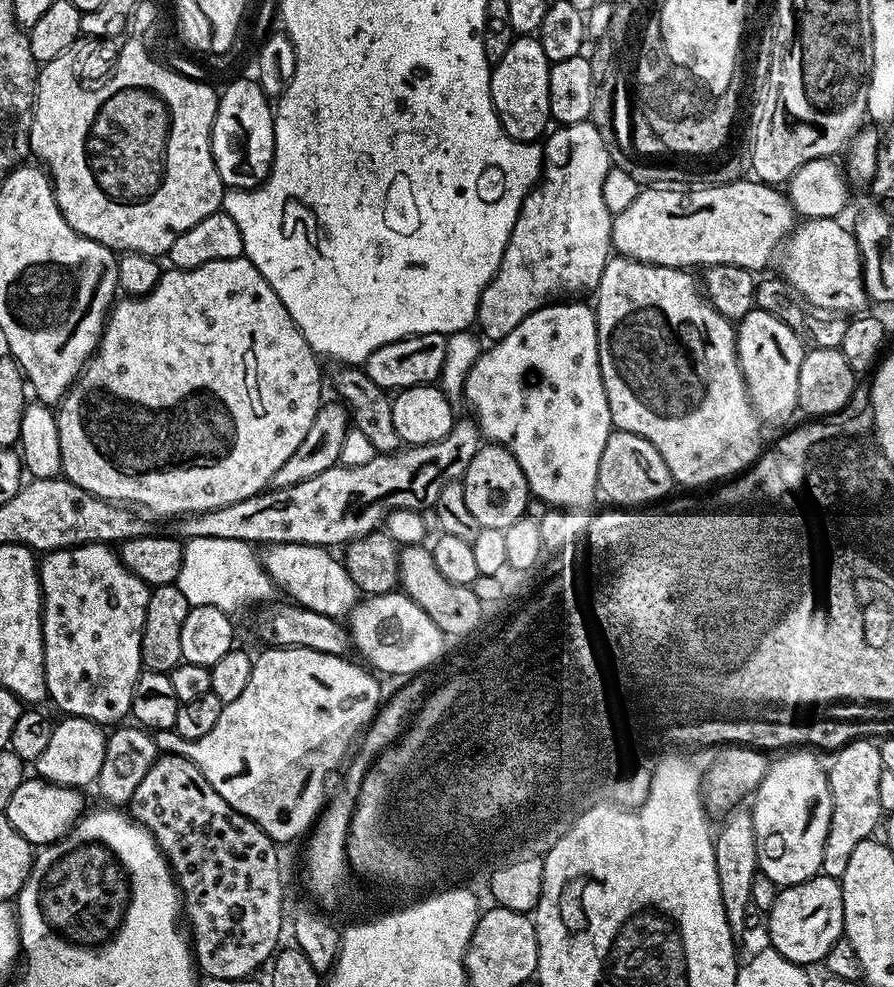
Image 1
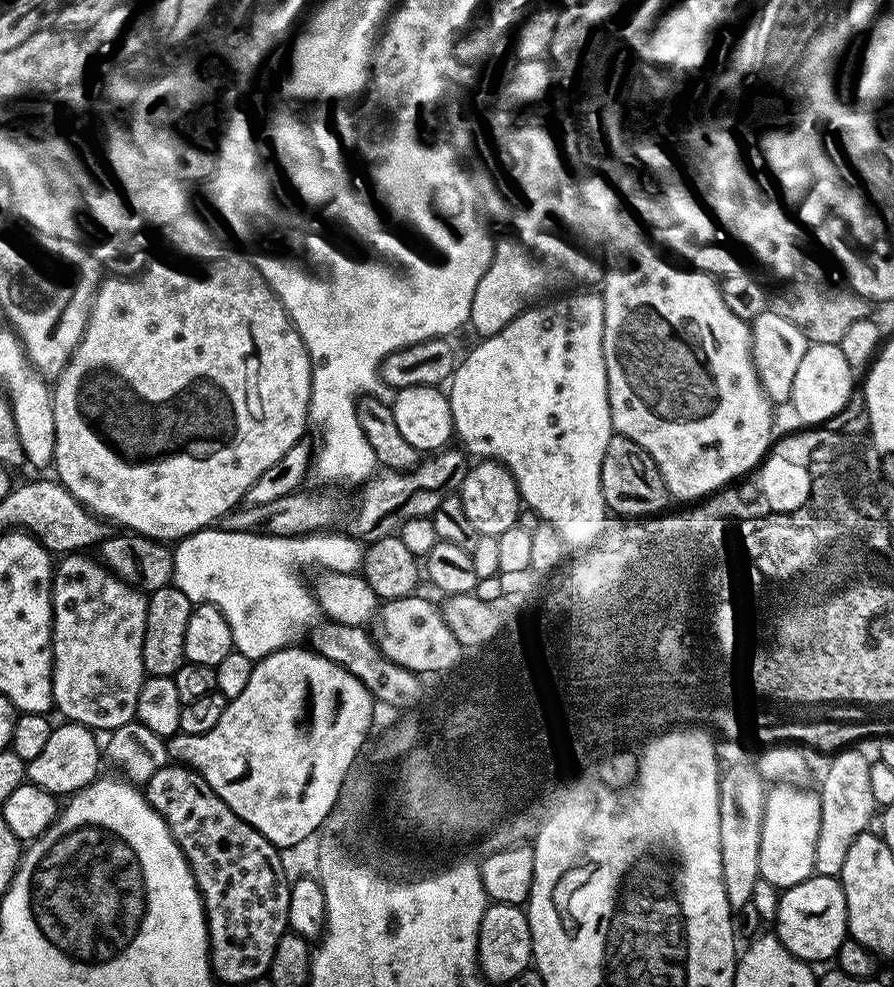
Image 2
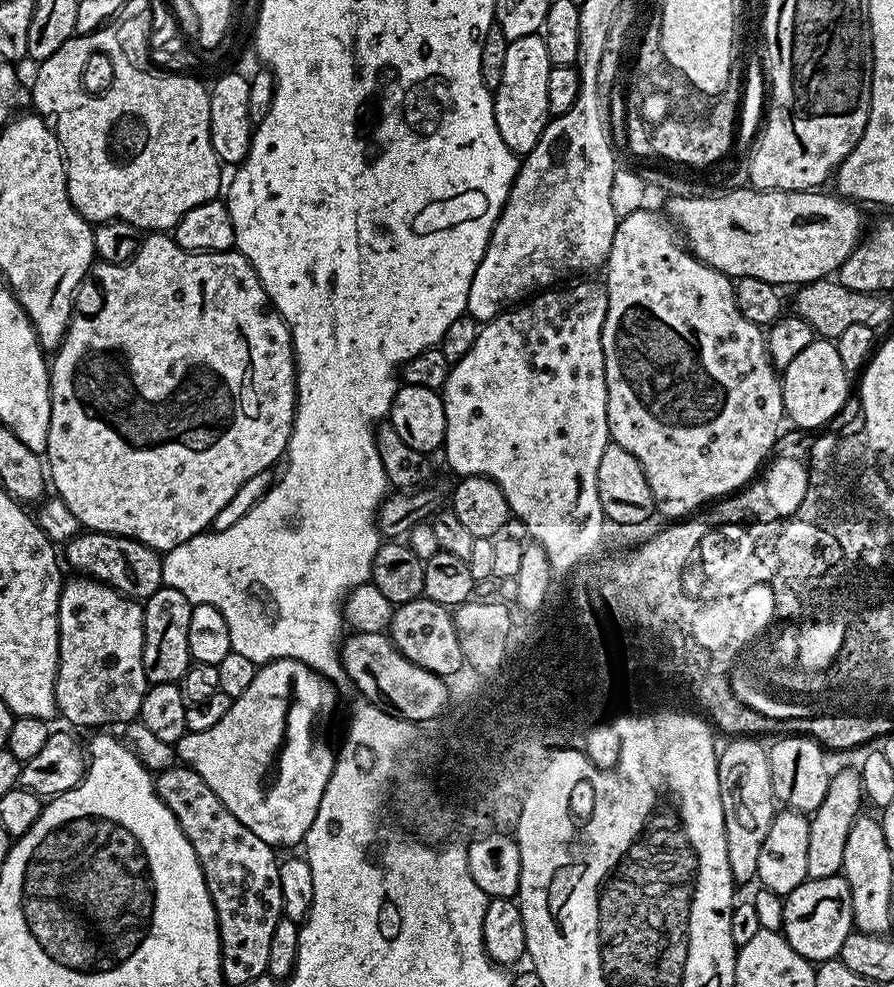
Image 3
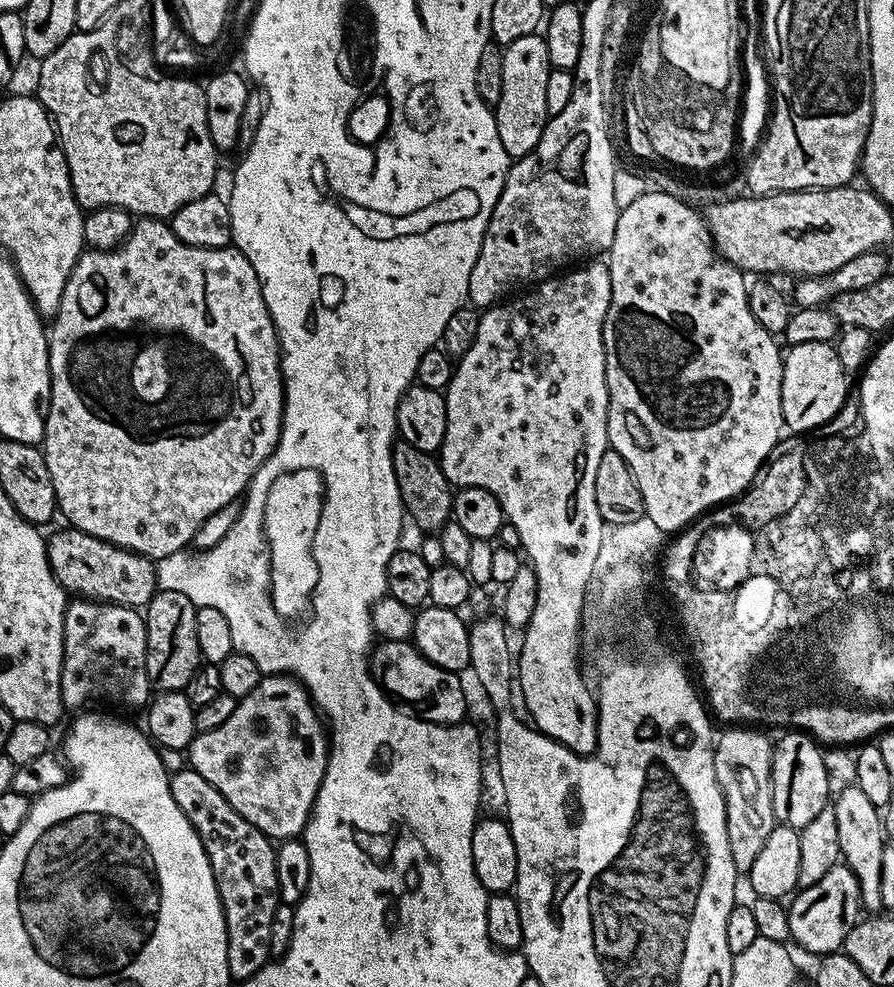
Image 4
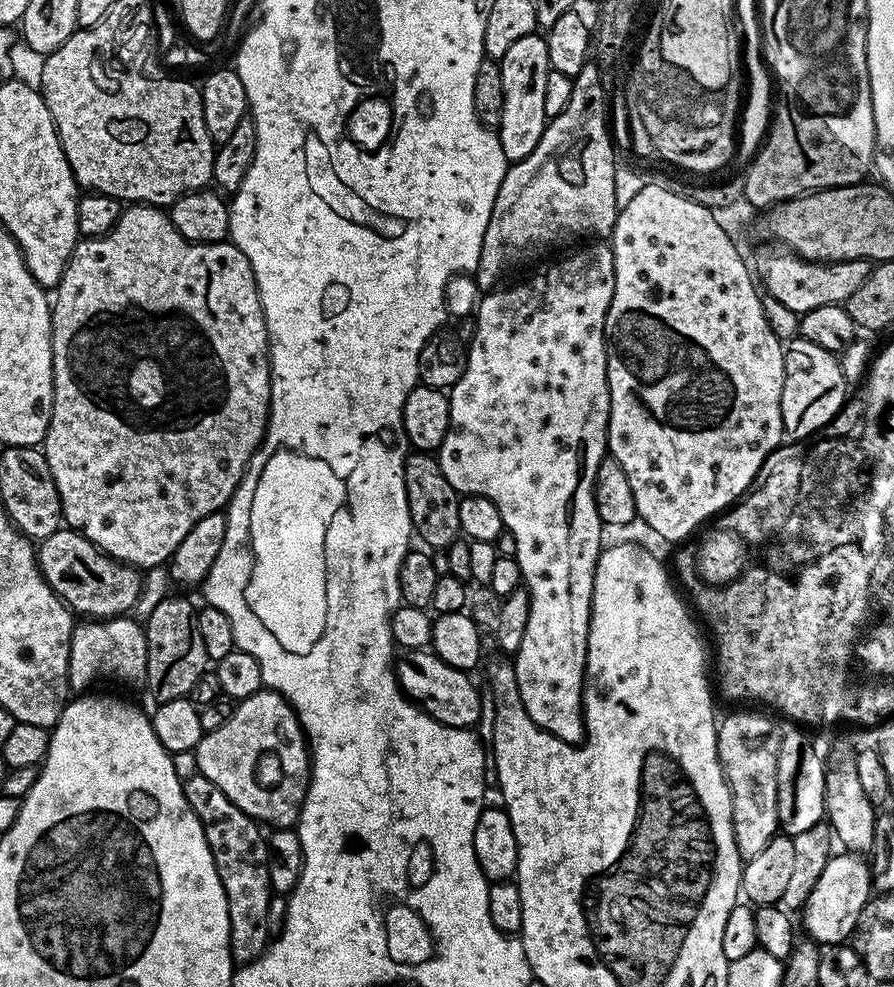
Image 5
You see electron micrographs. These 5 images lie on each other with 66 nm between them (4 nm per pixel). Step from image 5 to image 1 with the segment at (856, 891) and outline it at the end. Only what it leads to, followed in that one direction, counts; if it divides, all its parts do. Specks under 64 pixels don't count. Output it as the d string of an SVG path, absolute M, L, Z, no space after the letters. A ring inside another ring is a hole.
M817 874L801 884L781 887L769 912L768 936L771 947L792 963L803 966L819 965L827 956L830 946L844 934L844 907L842 890L837 877Z

